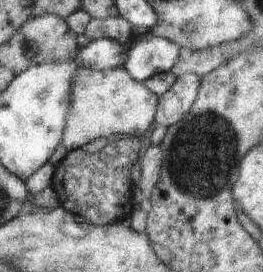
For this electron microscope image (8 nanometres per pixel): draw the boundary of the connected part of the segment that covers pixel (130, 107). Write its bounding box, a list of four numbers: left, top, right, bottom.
[64,67,160,151]

